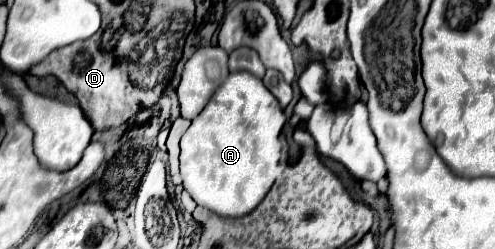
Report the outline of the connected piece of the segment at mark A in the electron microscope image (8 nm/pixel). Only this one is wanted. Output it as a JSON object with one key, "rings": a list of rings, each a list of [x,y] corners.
{"rings":[[[249,71],[229,73],[181,137],[181,177],[185,191],[197,205],[221,217],[251,213],[277,177],[279,133],[285,121],[281,105],[261,79],[249,75]]]}

